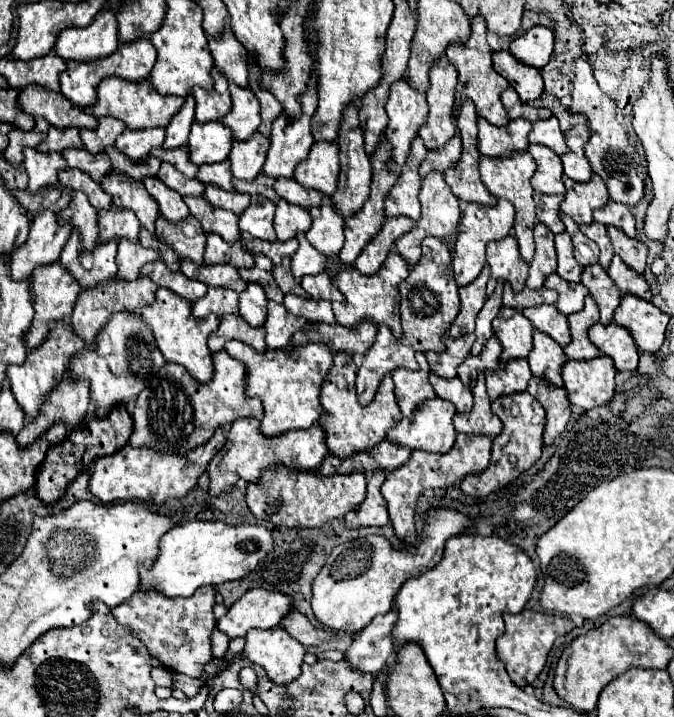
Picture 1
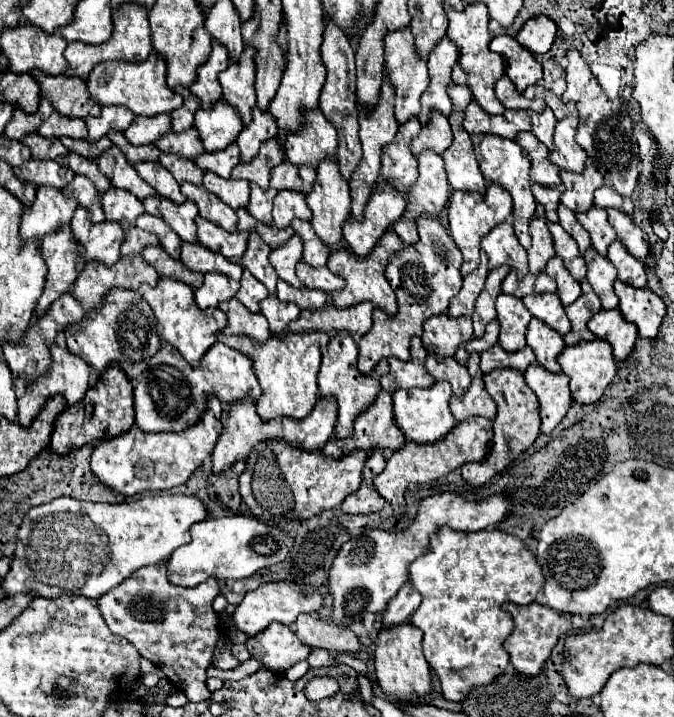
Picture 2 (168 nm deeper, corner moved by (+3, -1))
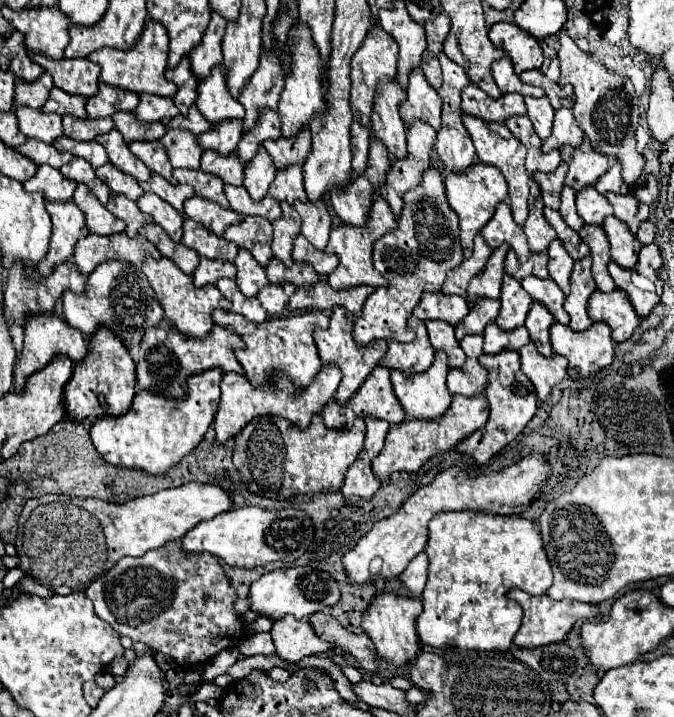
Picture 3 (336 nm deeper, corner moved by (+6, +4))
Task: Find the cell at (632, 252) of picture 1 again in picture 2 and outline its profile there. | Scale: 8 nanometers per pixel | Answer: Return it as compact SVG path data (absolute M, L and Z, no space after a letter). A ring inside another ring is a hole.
M607 210L609 212L609 224L615 228L617 238L623 242L623 246L629 250L631 256L635 256L637 260L645 262L645 258L649 256L649 244L643 238L645 232L633 224L633 218L627 214L621 214L619 210Z

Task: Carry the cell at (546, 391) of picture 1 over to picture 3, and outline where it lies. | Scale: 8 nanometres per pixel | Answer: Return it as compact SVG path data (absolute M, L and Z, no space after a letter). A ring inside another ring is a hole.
M534 341L526 343L518 353L522 357L522 371L534 383L538 399L546 401L550 397L550 389L568 375L566 357L556 353L552 357L544 357L538 353Z

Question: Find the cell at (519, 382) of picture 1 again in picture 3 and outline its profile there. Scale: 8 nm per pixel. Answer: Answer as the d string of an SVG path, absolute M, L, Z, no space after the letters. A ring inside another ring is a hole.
M488 323L484 329L484 353L502 353L502 351L518 351L522 345L530 341L526 327L516 327L512 331L500 329L496 323Z

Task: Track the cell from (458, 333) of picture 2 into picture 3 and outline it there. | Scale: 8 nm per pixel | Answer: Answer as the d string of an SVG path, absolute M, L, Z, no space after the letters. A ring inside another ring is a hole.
M442 291L436 293L422 293L422 301L414 307L414 315L422 321L428 319L444 319L450 325L460 323L468 313L468 303L464 297L444 295Z

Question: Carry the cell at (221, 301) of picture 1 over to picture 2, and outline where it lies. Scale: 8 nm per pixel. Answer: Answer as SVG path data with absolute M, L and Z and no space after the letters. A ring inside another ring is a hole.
M205 274L205 282L195 290L195 302L201 310L217 308L221 302L233 298L239 290L239 282L225 278L225 274Z

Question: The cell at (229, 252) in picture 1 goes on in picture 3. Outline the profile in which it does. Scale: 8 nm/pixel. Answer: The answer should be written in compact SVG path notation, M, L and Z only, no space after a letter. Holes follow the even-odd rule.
M192 195L190 199L184 201L184 213L194 219L200 221L204 227L208 227L212 233L216 235L224 235L224 229L232 223L242 221L244 217L238 217L238 213L234 213L232 209L224 209L218 203L206 199L206 197L198 197Z

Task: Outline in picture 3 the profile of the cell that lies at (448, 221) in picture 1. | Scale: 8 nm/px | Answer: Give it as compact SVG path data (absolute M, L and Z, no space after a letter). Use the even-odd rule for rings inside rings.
M416 119L410 123L410 129L406 129L406 135L408 155L404 159L396 159L386 173L384 191L394 215L400 215L402 211L402 195L418 185L422 171L430 167L430 149L434 147L436 131L428 123Z

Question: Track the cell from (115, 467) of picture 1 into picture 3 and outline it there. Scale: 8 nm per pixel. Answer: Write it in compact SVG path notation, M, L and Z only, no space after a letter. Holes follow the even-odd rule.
M210 369L188 377L188 393L182 401L170 399L150 389L138 391L134 395L132 407L126 413L118 417L104 415L96 419L90 429L96 451L112 465L142 469L150 475L166 473L202 441L206 429L214 421L220 403L220 379L222 369Z

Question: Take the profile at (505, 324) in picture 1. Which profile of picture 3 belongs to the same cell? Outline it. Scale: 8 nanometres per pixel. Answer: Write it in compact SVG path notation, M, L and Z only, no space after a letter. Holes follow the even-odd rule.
M504 275L504 283L502 283L502 293L500 293L500 313L496 317L496 323L510 331L516 329L520 325L524 325L524 319L528 315L528 309L532 305L532 297L522 291L520 281L516 281L510 275Z

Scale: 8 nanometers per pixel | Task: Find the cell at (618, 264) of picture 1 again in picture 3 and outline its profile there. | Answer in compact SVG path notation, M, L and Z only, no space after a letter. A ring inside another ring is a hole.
M608 215L602 225L604 225L608 241L612 245L612 259L618 265L624 265L624 269L632 269L638 261L638 251L642 247L640 241L636 239L636 235L632 235L628 225L622 223L614 215Z

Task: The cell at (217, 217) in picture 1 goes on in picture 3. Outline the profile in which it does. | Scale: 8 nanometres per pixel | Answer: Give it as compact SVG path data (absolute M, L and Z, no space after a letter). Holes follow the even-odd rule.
M174 169L172 175L178 179L178 183L192 185L198 195L202 195L206 199L212 199L226 209L230 207L226 197L224 197L224 181L220 177L204 173L202 169Z

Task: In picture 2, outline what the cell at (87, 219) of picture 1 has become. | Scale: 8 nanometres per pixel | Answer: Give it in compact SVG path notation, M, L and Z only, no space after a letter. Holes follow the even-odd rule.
M75 176L73 182L67 186L67 190L71 192L71 196L77 200L79 206L87 208L87 214L89 214L89 220L93 224L97 222L103 222L105 216L101 214L101 202L99 202L99 194L97 194L97 188L93 186L93 182L89 182L89 178L81 178L81 176Z

